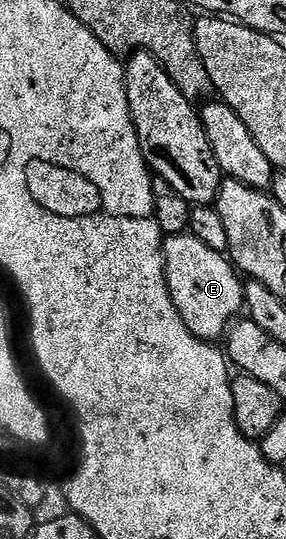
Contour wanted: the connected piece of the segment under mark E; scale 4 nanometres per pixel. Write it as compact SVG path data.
M195 233L167 236L164 268L174 305L182 321L186 321L186 329L199 339L216 341L220 334L221 338L233 320L245 310L245 280L241 272L223 250L206 245Z

